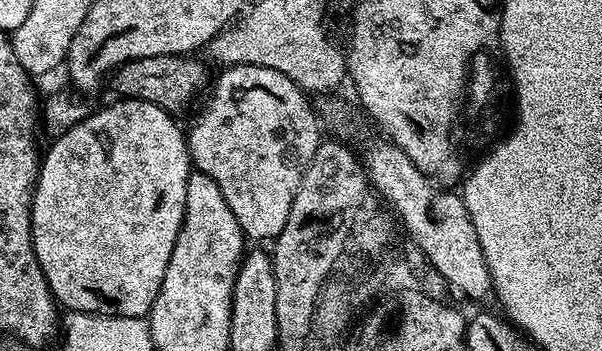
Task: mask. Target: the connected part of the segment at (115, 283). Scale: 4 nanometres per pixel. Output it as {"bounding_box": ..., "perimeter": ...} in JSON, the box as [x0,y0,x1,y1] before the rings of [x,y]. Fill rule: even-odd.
{"bounding_box":[31,99,192,318],"perimeter":[[[118,99],[115,102],[115,105],[106,105],[103,109],[95,108],[82,122],[55,136],[50,141],[50,150],[47,153],[45,150],[38,169],[38,181],[34,184],[34,202],[31,205],[34,250],[40,267],[48,279],[48,287],[63,310],[71,313],[95,313],[98,317],[145,318],[164,283],[164,271],[168,271],[168,263],[176,247],[178,232],[182,229],[188,195],[188,179],[192,172],[190,147],[184,129],[174,122],[177,120],[165,109],[147,101]]]}

